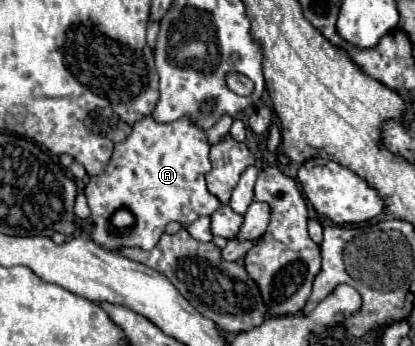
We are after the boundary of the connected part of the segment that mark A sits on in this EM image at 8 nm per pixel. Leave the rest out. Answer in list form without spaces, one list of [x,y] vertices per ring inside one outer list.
[[[150,116],[142,118],[138,124],[134,124],[132,134],[122,144],[114,146],[114,156],[106,172],[102,176],[90,178],[88,186],[84,188],[90,216],[80,222],[80,230],[86,232],[88,226],[92,226],[88,230],[90,238],[110,252],[118,252],[120,248],[152,250],[158,244],[160,236],[166,232],[168,222],[174,220],[188,226],[196,218],[208,216],[210,212],[218,210],[222,206],[220,200],[206,190],[206,174],[212,168],[208,152],[210,144],[206,140],[206,134],[190,124],[188,118],[180,118],[170,124],[158,124],[150,120]]]

